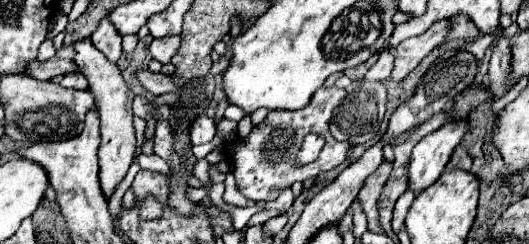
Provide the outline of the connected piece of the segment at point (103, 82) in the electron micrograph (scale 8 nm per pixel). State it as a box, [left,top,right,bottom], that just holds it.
[74,40,136,198]

